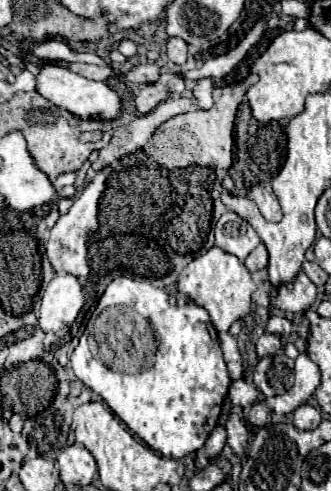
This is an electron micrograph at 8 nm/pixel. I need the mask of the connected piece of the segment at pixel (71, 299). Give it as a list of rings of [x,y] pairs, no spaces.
[[[56,273],[56,277],[48,283],[42,305],[38,325],[44,333],[60,331],[64,325],[74,323],[78,311],[84,305],[84,295],[78,279],[68,273]]]

